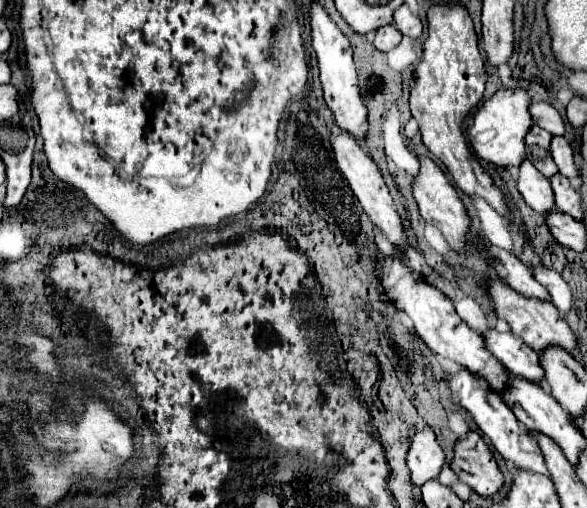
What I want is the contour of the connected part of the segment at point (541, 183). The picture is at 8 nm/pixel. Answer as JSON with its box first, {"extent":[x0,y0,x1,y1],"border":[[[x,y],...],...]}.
{"extent":[516,159,554,213],"border":[[[524,159],[522,165],[518,167],[516,187],[524,197],[526,205],[532,207],[534,211],[546,213],[554,207],[554,193],[550,181],[542,173],[538,173],[528,159]]]}

